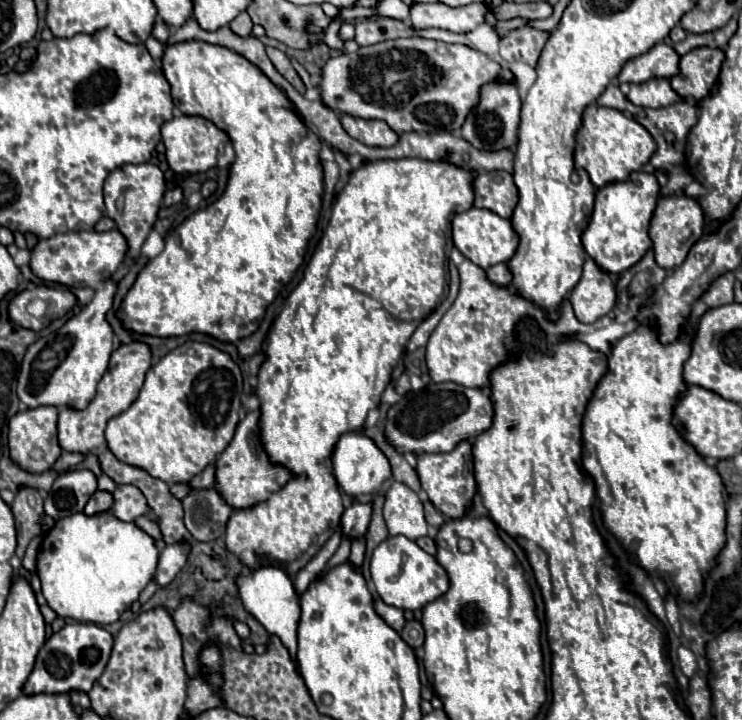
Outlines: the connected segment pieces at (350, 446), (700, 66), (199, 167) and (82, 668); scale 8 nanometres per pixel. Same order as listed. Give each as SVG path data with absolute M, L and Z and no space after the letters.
M350 431L338 439L332 453L332 465L334 465L334 477L340 483L340 487L354 497L376 495L384 479L390 475L388 459L364 431Z
M698 47L680 59L680 75L670 79L672 89L682 99L694 99L702 103L718 83L718 73L724 61L724 51L710 51L710 47Z
M180 115L162 125L162 141L166 145L166 159L174 173L204 173L216 167L218 157L224 153L228 135L204 117Z
M66 623L58 633L52 633L50 639L42 645L36 655L34 669L22 687L22 695L40 695L40 693L70 693L84 691L88 693L94 681L102 675L112 651L112 635L94 623Z

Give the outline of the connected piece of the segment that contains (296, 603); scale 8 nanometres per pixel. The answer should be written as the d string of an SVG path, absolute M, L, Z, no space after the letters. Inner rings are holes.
M262 565L258 569L248 569L236 577L238 597L244 609L272 635L278 635L280 641L288 647L290 655L296 653L296 631L300 621L300 597L294 587L294 579L276 565Z

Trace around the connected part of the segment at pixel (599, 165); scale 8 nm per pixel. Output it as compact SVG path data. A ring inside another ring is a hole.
M594 103L584 109L582 125L576 133L574 163L588 171L594 187L626 181L630 173L644 169L644 165L648 163L654 151L656 151L656 143L654 139L650 139L650 133L634 119L624 117L618 109L600 107Z

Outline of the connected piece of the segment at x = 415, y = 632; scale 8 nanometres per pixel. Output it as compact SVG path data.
M408 621L400 635L412 649L418 649L424 645L424 629L422 629L420 621Z

